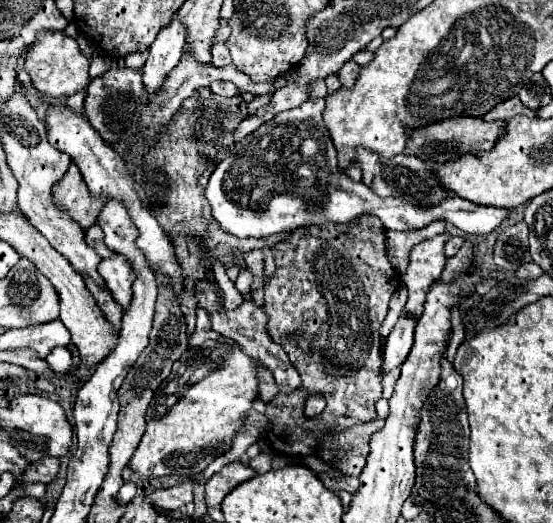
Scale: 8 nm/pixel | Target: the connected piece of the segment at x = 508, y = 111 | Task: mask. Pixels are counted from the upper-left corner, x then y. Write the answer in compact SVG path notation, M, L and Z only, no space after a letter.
M509 98L501 104L497 104L495 108L491 108L487 114L483 114L483 120L491 122L491 120L509 120L517 114L525 114L525 116L535 116L535 110L529 110L529 108L523 108L523 104L519 104L519 98Z

